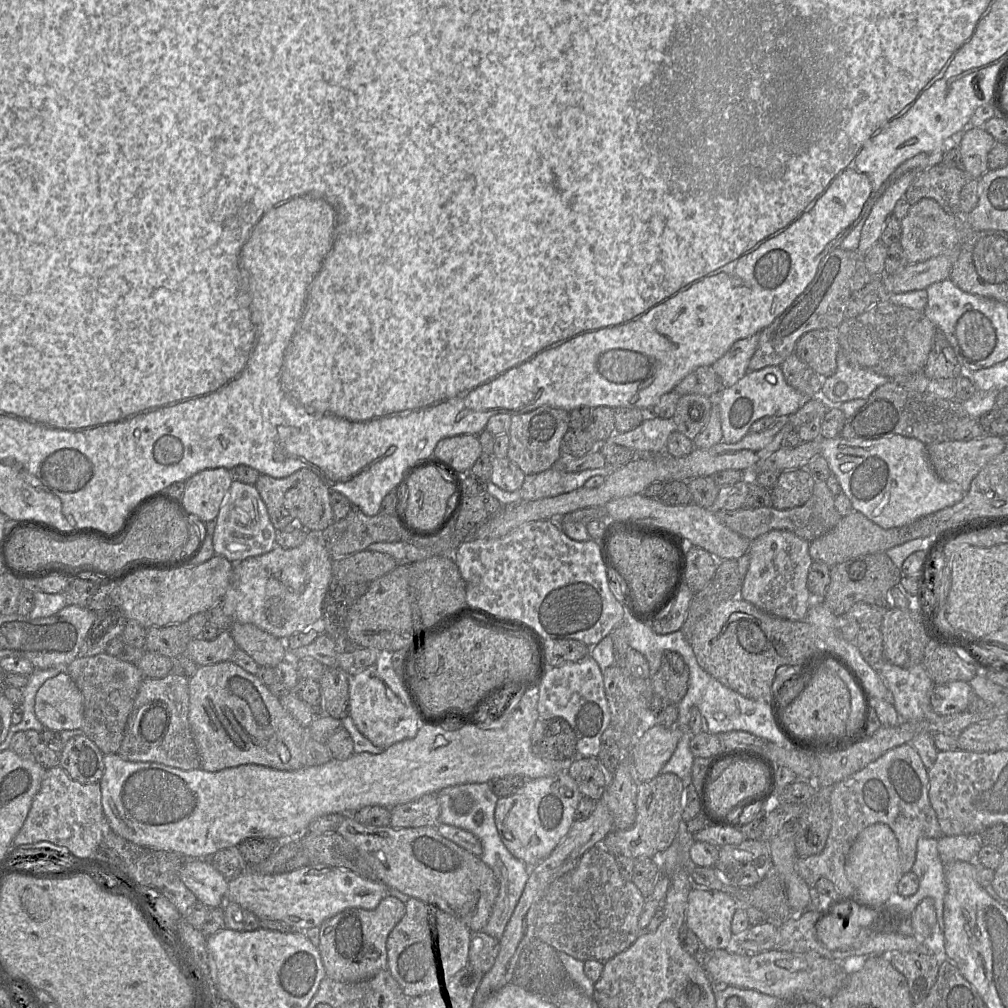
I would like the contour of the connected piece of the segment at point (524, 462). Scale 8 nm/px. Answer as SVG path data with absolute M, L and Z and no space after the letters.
M541 406L530 412L511 415L507 457L525 475L550 469L561 456L561 442L569 429L569 412L561 408Z

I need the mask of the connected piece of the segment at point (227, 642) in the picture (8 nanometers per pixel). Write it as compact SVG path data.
M221 630L214 640L193 638L186 649L186 654L198 665L207 666L224 661L231 661L237 648L229 630Z

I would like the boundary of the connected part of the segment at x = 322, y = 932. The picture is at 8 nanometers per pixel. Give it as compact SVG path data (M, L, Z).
M390 895L373 910L347 909L328 919L319 928L318 950L326 977L338 982L359 982L387 969L387 938L405 915L405 904Z

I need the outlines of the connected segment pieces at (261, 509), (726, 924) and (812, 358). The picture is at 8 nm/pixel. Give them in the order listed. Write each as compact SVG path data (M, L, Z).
M233 480L215 522L214 551L216 555L223 556L232 563L265 554L277 546L276 529L255 485Z
M693 887L684 925L696 934L705 951L728 950L734 944L731 922L739 906L728 893Z
M815 329L803 334L795 345L795 353L822 378L837 369L840 345L835 329Z

